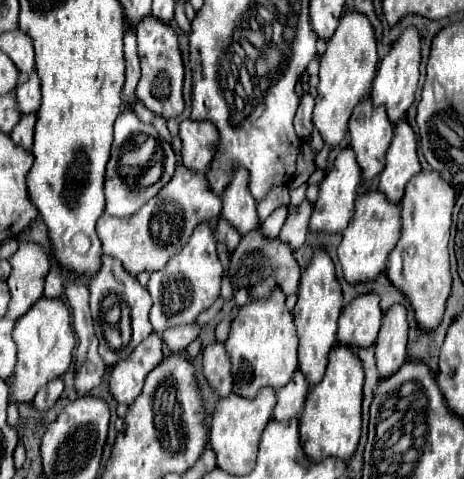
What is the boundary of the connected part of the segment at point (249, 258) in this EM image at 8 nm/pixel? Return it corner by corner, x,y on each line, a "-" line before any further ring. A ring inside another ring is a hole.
256,228
256,230
248,232
246,236
242,236
238,248
230,256
230,280
232,280
234,288
250,288
264,278
276,278
278,284
282,286
284,294
294,294
298,290
300,266
282,240
266,238
260,232
260,228

